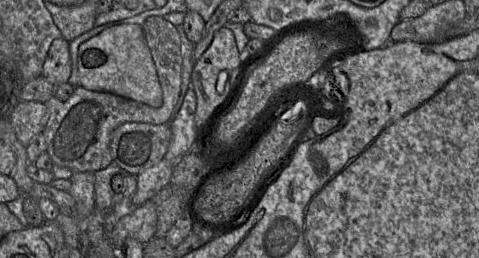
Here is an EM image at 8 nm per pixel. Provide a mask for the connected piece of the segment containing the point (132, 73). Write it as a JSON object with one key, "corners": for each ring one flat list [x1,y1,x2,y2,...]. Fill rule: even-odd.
{"corners":[[122,24,105,29,83,42,78,50,80,86,96,92,107,92,146,104,162,106,162,89,142,26]]}

